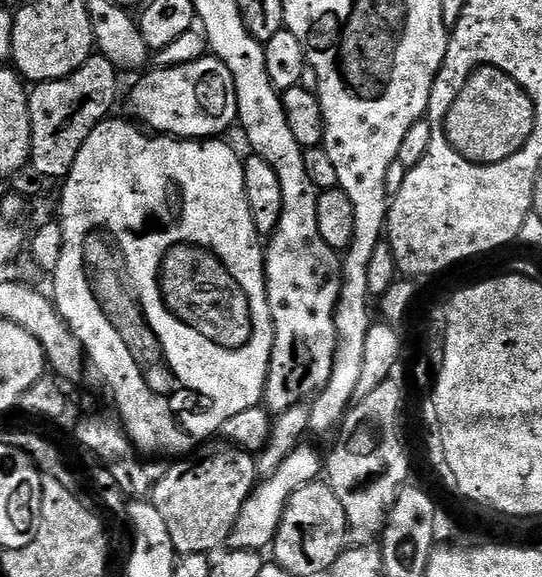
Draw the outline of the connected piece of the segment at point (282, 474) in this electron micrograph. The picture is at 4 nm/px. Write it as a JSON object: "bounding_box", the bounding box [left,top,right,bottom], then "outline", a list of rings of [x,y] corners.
{"bounding_box":[227,444,325,552],"outline":[[[303,444],[295,449],[280,464],[279,470],[271,477],[266,477],[247,498],[247,502],[229,534],[227,544],[230,549],[261,552],[272,545],[290,495],[303,485],[316,483],[322,475],[325,465],[323,456],[307,445]]]}

